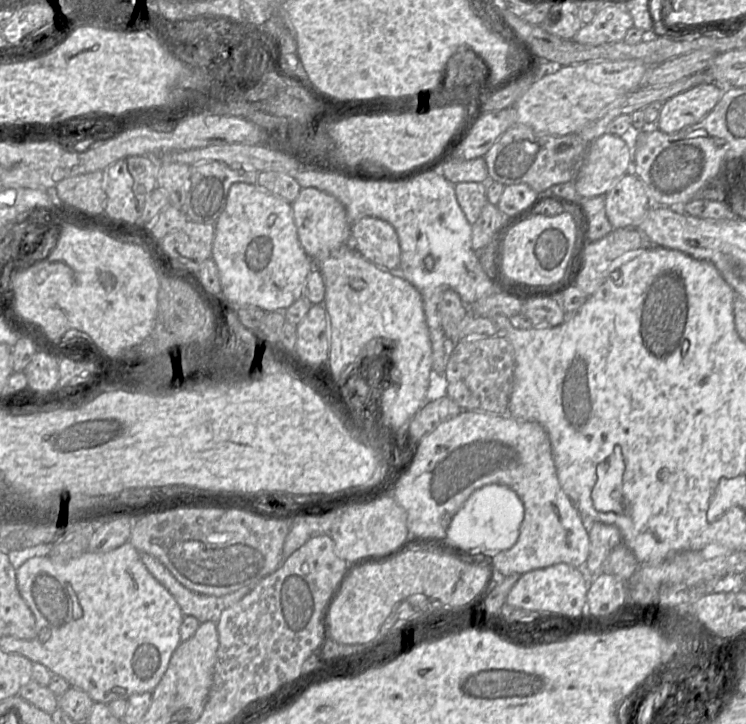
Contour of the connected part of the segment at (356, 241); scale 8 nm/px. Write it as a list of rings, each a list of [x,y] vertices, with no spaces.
[[[363,217],[351,224],[351,246],[374,265],[383,265],[388,270],[399,267],[401,250],[398,235],[388,222],[376,217]]]

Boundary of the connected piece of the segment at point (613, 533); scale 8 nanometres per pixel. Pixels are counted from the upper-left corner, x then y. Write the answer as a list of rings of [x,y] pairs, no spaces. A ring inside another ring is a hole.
[[[595,522],[589,532],[590,551],[584,564],[584,579],[591,584],[597,574],[606,571],[610,552],[622,543],[620,530],[611,524]]]

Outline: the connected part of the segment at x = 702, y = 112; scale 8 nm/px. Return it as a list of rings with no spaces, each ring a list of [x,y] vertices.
[[[702,83],[663,102],[656,127],[673,134],[701,121],[723,95],[723,88],[713,83]]]

